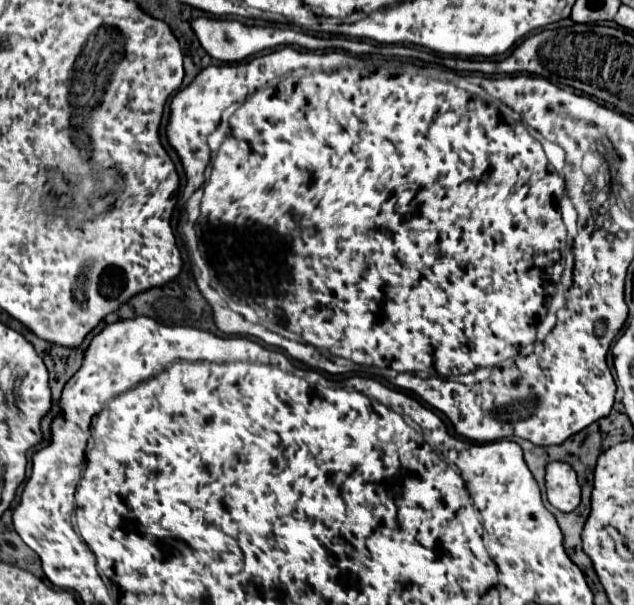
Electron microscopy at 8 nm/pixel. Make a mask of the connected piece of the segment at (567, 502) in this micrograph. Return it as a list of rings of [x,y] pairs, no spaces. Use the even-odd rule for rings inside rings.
[[[549,462],[545,468],[547,500],[561,512],[571,512],[581,500],[575,470],[567,462]]]

